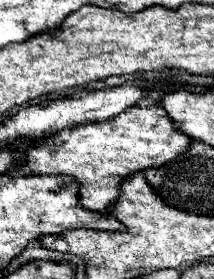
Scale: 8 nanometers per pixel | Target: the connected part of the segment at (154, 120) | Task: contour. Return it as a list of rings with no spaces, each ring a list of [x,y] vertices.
[[[130,106],[122,114],[108,118],[104,122],[90,122],[90,124],[80,124],[70,130],[60,130],[58,134],[38,142],[28,150],[26,160],[22,166],[28,166],[32,174],[64,174],[64,176],[74,176],[80,182],[80,204],[86,206],[88,210],[96,212],[108,212],[114,202],[120,196],[120,186],[128,176],[136,172],[144,172],[148,168],[160,168],[168,162],[172,162],[176,156],[184,154],[190,148],[192,140],[178,128],[174,128],[174,122],[168,118],[164,108],[160,106]]]

